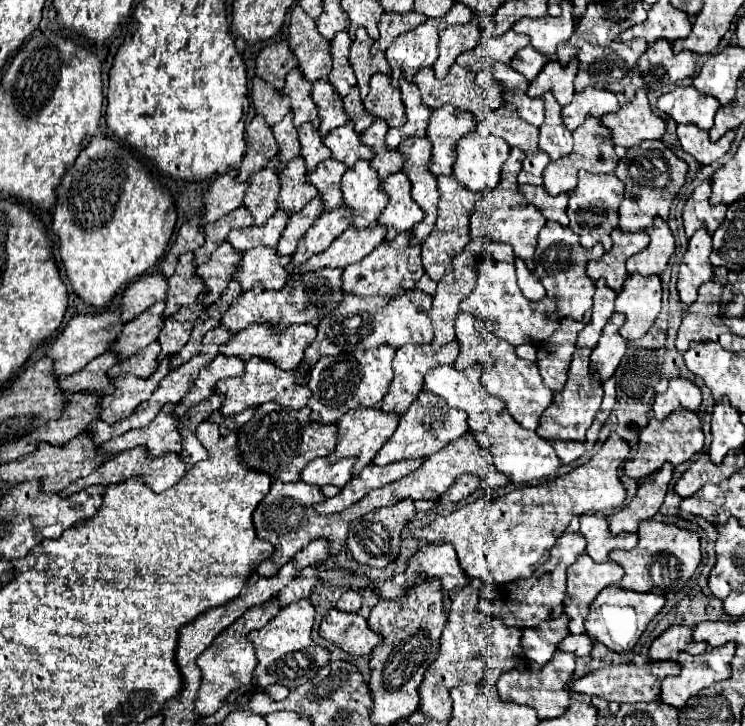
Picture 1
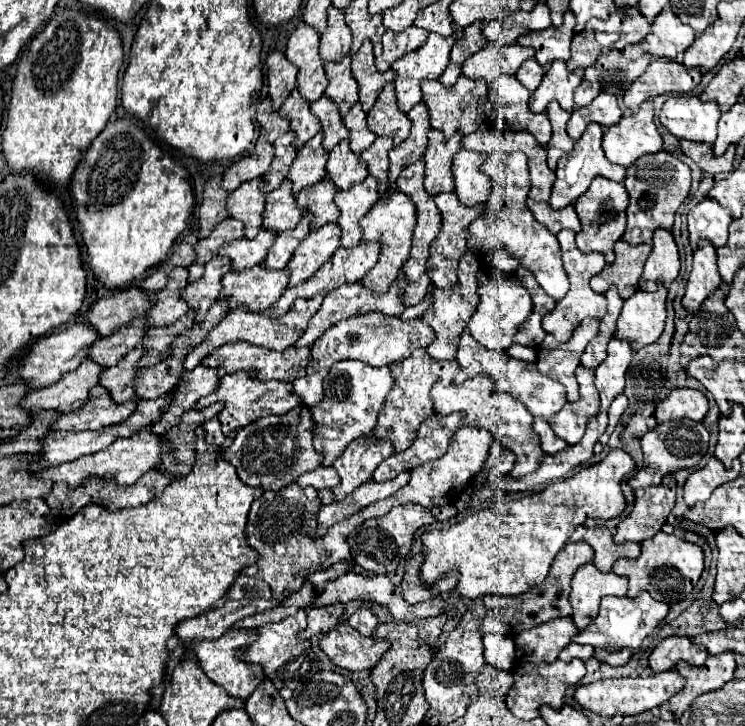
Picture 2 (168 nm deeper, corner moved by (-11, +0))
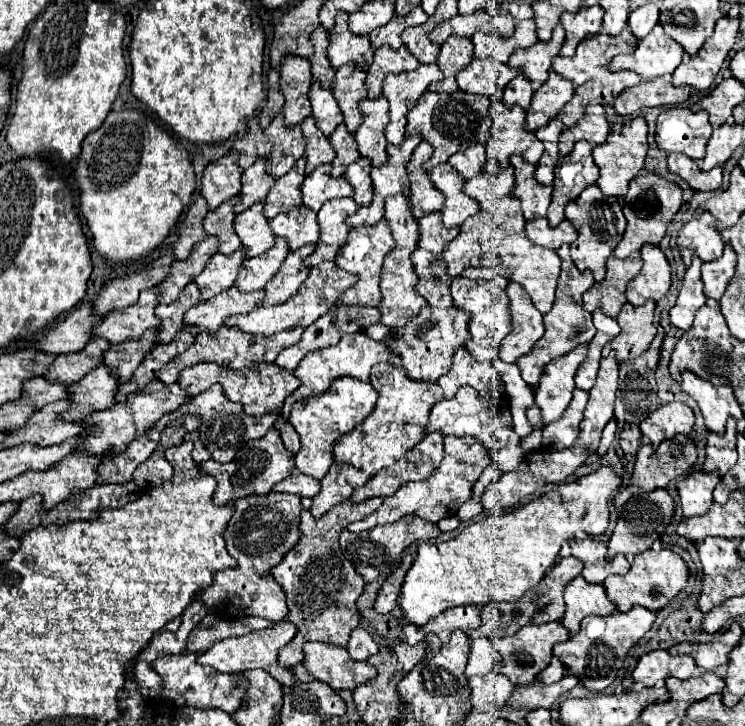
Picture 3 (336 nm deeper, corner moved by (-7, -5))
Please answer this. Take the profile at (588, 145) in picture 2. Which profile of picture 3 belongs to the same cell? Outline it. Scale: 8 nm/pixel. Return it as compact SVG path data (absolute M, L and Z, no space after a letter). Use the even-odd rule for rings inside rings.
M579 141L569 157L563 159L561 167L555 167L553 181L553 201L549 205L547 221L551 227L557 227L565 215L563 209L571 199L577 199L583 187L593 185L599 179L599 169L591 157L591 143Z

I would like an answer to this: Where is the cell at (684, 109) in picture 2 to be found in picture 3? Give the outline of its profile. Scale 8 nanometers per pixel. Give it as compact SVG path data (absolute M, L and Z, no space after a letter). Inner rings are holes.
M671 107L657 119L655 143L665 153L683 153L699 161L705 155L705 145L713 131L707 117L705 111L693 113L685 107Z

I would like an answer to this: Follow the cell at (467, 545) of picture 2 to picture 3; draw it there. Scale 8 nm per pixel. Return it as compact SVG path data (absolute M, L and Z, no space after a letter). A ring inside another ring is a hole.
M607 465L599 467L591 475L577 479L575 483L557 485L557 489L545 493L539 499L529 501L521 509L481 519L469 527L465 527L455 539L445 543L419 543L417 559L413 561L411 569L405 575L401 593L399 593L399 607L403 609L403 621L423 627L429 619L437 617L439 613L459 607L459 605L489 605L489 603L515 603L523 597L527 589L537 585L545 571L555 563L561 543L575 537L577 533L587 535L603 535L609 525L609 497L621 487L621 477Z

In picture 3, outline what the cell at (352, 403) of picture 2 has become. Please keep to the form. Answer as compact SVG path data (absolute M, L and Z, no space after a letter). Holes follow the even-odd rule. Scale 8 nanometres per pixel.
M341 377L331 383L327 391L321 395L307 397L299 403L295 403L291 411L291 425L301 437L301 449L295 455L295 465L303 475L309 475L313 479L323 479L333 463L333 445L335 441L351 431L355 425L359 425L375 407L377 403L377 393L371 387L371 383L363 383L351 377Z

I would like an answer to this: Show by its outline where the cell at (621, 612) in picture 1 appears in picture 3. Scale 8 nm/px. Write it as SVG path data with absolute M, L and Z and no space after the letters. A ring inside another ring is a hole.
M635 605L627 613L613 613L609 617L589 615L583 619L581 631L571 635L565 643L559 643L553 655L559 657L567 673L579 677L579 681L589 691L603 691L615 681L615 675L621 669L627 657L627 651L651 629L653 621L655 621L655 613L639 605Z

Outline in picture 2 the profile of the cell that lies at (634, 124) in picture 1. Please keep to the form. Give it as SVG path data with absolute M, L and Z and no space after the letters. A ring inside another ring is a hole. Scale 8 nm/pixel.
M649 100L643 102L639 112L627 114L619 124L607 128L603 134L603 150L611 162L625 168L647 152L663 150L663 138L653 122L653 104Z

